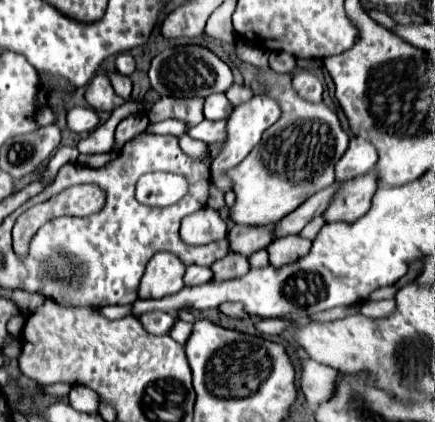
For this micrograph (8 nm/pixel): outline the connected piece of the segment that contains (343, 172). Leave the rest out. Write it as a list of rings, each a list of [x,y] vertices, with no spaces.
[[[354,136],[350,140],[348,150],[336,164],[336,180],[344,182],[344,180],[350,180],[354,176],[368,172],[376,166],[376,160],[378,160],[376,148],[372,144],[368,144],[368,140]]]

